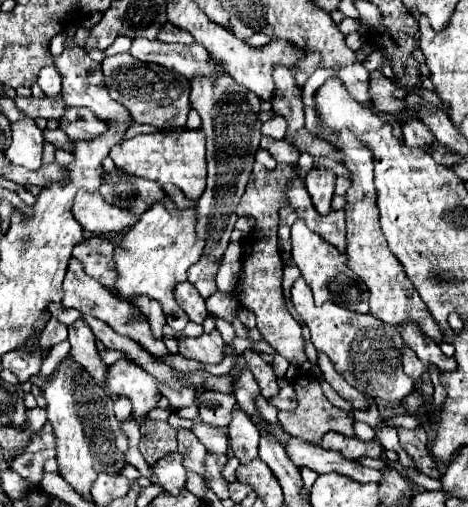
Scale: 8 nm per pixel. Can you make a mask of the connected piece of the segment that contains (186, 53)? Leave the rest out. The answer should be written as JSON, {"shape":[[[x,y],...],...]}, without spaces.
{"shape":[[[135,38],[129,48],[129,54],[141,62],[151,62],[175,70],[183,74],[187,80],[191,80],[195,74],[223,72],[223,68],[211,62],[207,50],[203,50],[203,46],[199,46],[197,42],[185,46],[185,44],[165,44],[159,40]]]}

